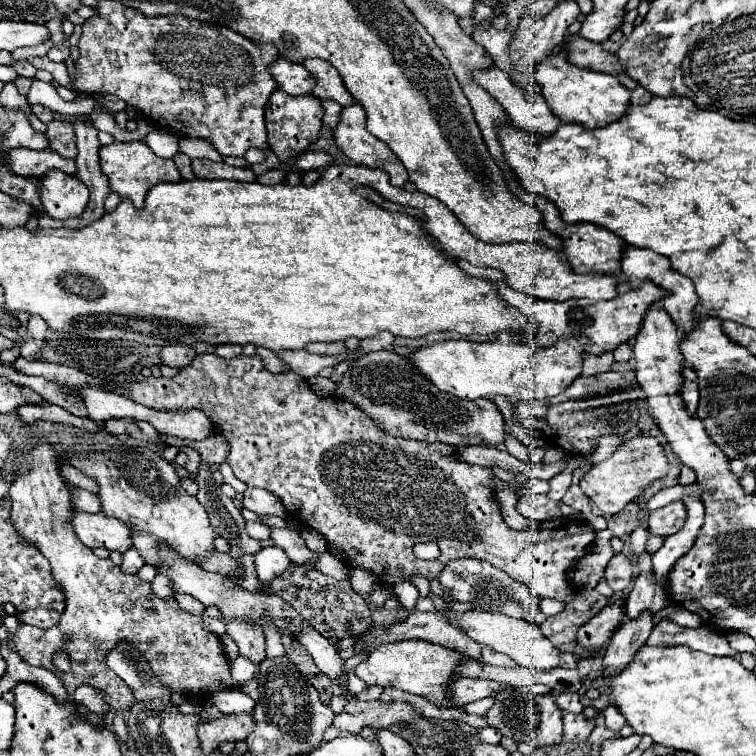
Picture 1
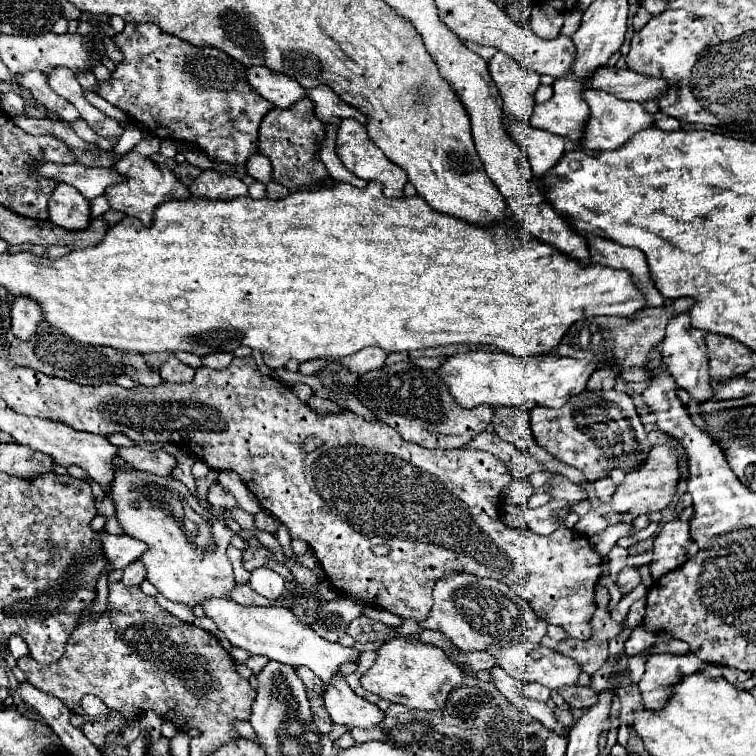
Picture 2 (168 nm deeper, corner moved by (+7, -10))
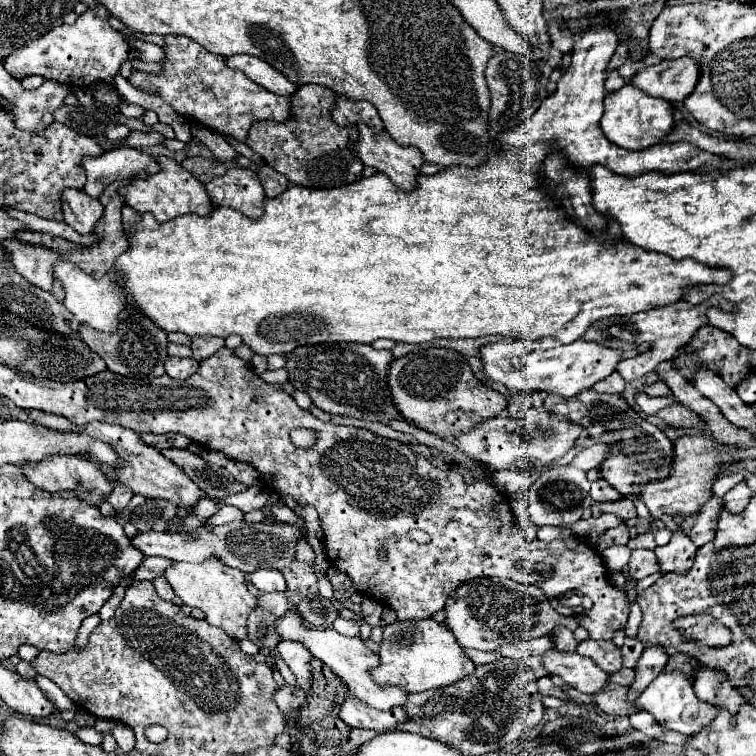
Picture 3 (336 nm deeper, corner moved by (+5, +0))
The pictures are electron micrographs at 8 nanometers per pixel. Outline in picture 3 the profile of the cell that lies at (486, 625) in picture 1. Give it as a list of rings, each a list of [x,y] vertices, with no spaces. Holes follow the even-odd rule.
[[[550,650],[544,656],[544,664],[552,676],[560,676],[568,686],[572,686],[584,694],[600,692],[610,682],[608,672],[604,672],[592,660],[586,660],[578,652]]]

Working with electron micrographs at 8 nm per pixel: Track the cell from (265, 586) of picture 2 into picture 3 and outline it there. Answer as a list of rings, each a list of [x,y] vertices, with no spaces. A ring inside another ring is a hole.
[[[258,570],[258,572],[250,574],[250,582],[260,592],[284,592],[286,590],[284,576],[278,570]]]

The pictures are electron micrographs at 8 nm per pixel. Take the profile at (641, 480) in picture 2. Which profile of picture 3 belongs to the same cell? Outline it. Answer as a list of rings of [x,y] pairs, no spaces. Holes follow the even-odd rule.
[[[682,436],[674,442],[674,472],[670,474],[670,480],[646,484],[646,488],[642,490],[642,502],[650,508],[650,514],[654,518],[660,518],[662,514],[680,514],[686,518],[694,516],[712,498],[712,486],[716,478],[736,462],[740,462],[740,458],[734,456],[726,446],[714,442],[712,438]]]

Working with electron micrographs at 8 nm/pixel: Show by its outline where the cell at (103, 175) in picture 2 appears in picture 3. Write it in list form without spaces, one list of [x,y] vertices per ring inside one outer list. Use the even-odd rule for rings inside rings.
[[[122,146],[116,150],[108,150],[96,158],[84,158],[84,170],[88,176],[84,192],[92,198],[100,198],[106,186],[116,178],[134,176],[142,170],[156,174],[162,170],[162,166],[156,162],[154,156],[138,148]]]

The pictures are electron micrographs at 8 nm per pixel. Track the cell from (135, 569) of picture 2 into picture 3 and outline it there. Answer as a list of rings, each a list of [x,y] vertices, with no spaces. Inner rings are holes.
[[[148,556],[144,558],[144,562],[140,564],[138,572],[134,572],[134,580],[154,580],[158,576],[164,576],[164,572],[172,566],[172,560],[168,558],[154,558],[154,556]]]

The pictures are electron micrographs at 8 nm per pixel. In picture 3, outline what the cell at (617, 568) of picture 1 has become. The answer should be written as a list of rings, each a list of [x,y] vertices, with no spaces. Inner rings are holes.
[[[634,550],[632,552],[632,558],[630,558],[630,564],[628,564],[628,574],[634,578],[634,580],[642,580],[654,572],[658,572],[660,566],[658,566],[658,558],[652,550]]]

